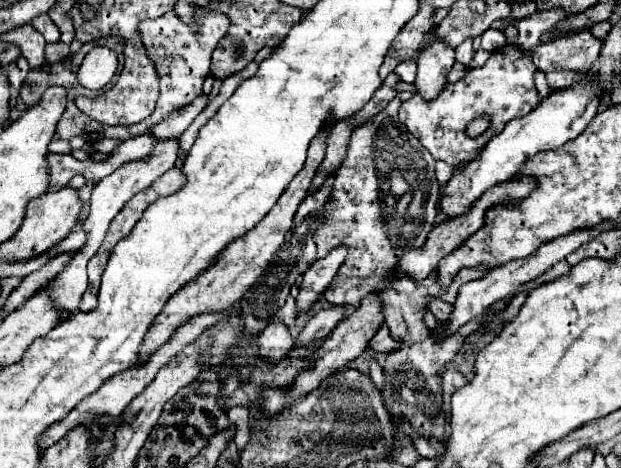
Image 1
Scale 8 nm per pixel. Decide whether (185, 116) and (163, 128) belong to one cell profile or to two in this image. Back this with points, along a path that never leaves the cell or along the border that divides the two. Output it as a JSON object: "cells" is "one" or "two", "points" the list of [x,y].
{"cells":"one","points":[[175,125]]}

